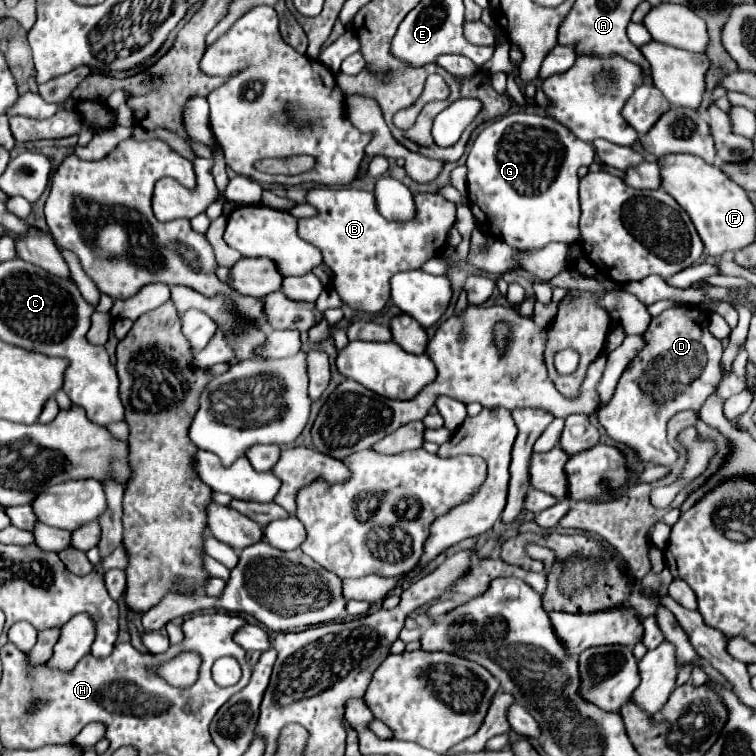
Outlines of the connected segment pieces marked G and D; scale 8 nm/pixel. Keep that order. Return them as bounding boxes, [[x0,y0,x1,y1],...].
[[467,112,595,250],[599,306,723,464]]

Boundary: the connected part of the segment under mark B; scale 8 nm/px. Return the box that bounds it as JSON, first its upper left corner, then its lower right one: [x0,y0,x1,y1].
[299,188,455,314]

